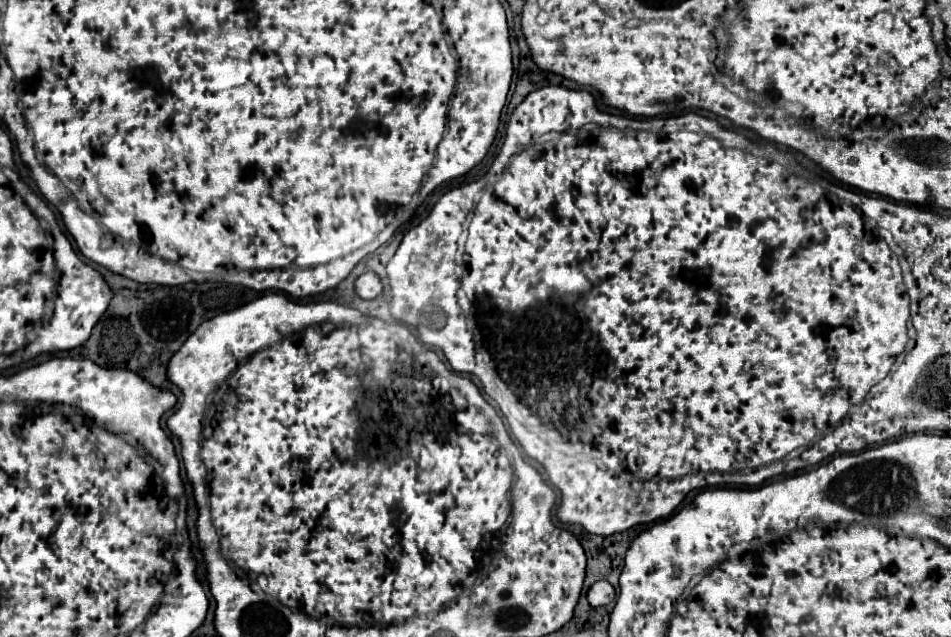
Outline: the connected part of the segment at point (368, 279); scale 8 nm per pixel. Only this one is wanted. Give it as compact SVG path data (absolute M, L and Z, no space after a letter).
M369 271L369 273L363 273L363 275L355 281L355 291L357 291L357 295L359 295L361 299L375 299L375 297L383 291L383 287L381 287L379 277Z

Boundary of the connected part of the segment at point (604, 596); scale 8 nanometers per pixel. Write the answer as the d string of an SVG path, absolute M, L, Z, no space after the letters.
M595 581L591 587L589 587L589 603L591 607L603 607L603 605L609 605L613 599L615 599L615 589L611 583L607 581Z

